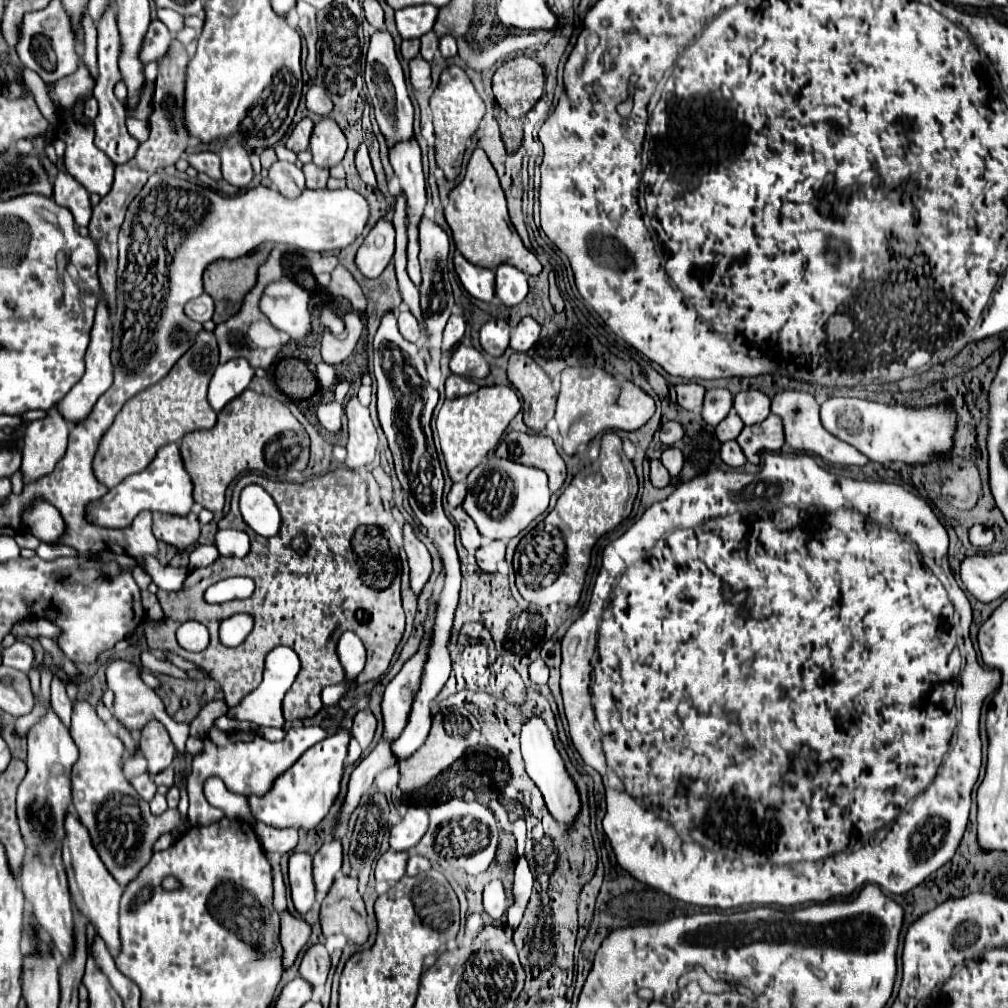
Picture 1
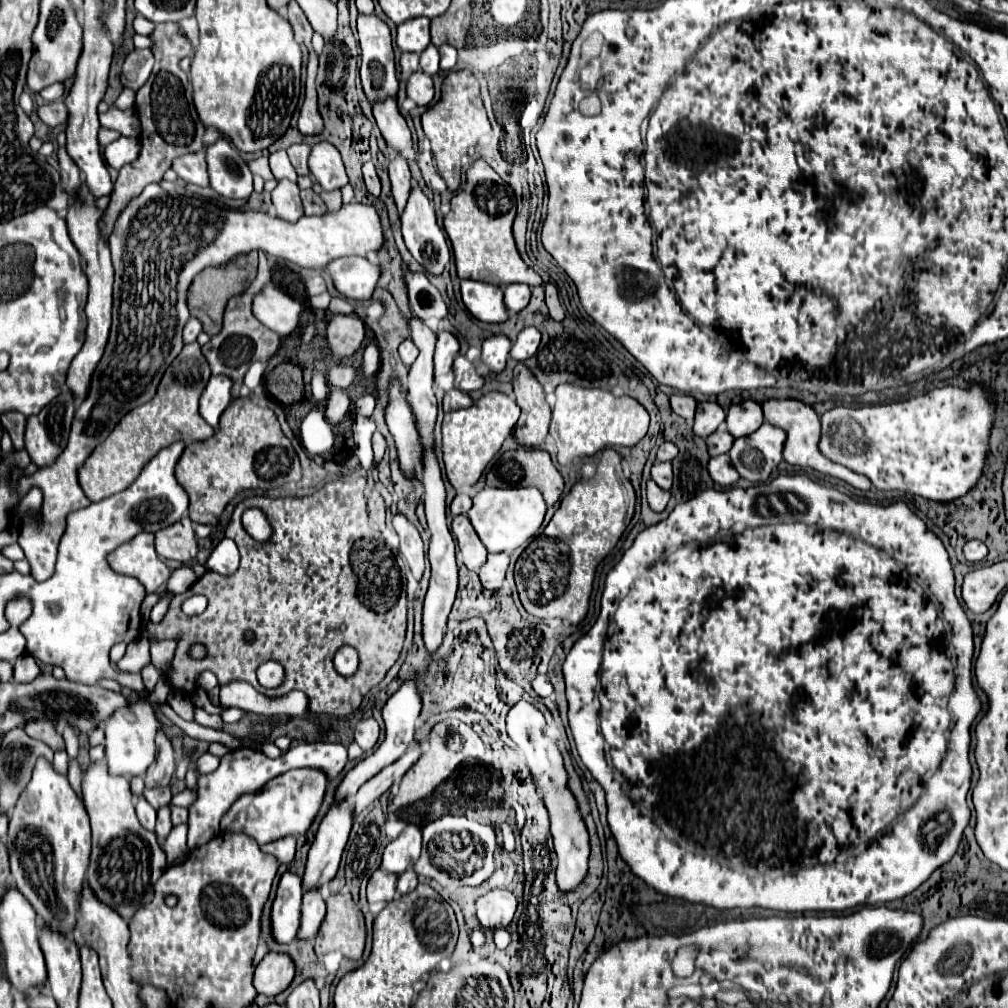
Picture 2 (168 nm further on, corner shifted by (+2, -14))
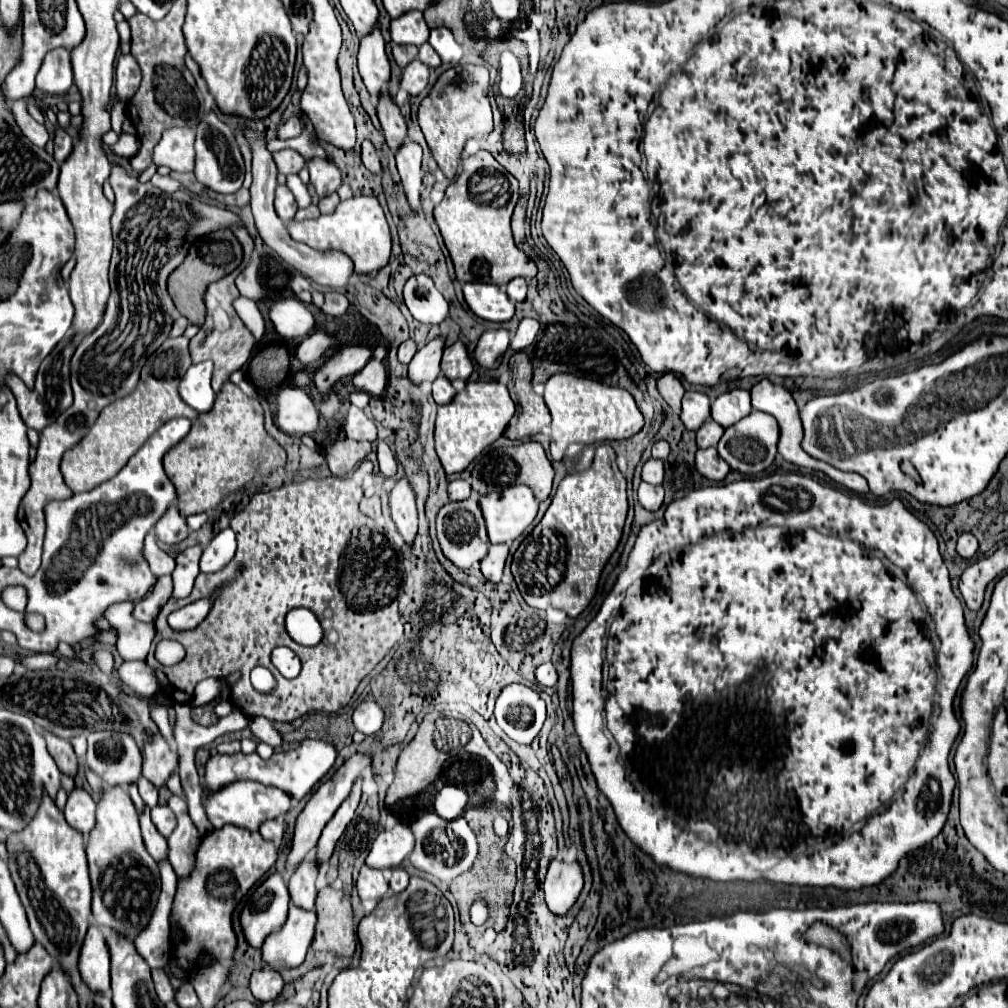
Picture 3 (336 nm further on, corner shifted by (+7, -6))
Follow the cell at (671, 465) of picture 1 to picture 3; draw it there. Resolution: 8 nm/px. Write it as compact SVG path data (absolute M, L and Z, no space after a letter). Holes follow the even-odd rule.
M648 459L642 467L642 481L650 485L662 485L662 479L664 479L664 461Z

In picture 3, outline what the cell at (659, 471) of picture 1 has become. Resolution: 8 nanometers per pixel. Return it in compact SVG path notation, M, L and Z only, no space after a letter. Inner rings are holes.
M642 481L640 487L638 487L638 501L640 501L640 505L642 505L644 509L648 509L648 511L660 509L660 505L662 505L662 501L664 501L664 487L662 487L662 485L652 487L652 485L648 485L648 483Z

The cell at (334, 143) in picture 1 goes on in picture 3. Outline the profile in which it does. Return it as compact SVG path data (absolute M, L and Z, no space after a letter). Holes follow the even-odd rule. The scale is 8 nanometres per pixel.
M312 157L308 161L308 169L310 169L310 181L316 187L318 197L326 197L334 193L342 183L342 173L336 167L336 163L330 159Z

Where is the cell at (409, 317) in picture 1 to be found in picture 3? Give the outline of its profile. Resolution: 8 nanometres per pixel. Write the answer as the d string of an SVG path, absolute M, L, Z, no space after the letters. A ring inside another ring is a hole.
M408 339L408 341L404 341L404 343L400 345L400 349L398 349L398 359L400 359L402 363L410 363L410 359L414 357L414 353L416 353L416 343L414 343L412 339Z

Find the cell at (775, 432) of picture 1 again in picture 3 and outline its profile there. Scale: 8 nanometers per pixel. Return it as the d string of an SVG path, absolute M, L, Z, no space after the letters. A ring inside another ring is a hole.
M752 411L752 415L740 419L736 425L730 425L724 431L724 435L718 443L718 453L734 471L754 477L756 473L762 473L764 469L768 469L772 465L772 461L776 457L778 435L780 435L780 427L776 425L776 419L772 415L762 413L762 411Z

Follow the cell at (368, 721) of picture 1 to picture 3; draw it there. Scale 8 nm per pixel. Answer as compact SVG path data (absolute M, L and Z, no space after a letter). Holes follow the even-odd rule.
M362 701L354 709L354 727L364 735L376 733L384 723L384 713L376 701Z

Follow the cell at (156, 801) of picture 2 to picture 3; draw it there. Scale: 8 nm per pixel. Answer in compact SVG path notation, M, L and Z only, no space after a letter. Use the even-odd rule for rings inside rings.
M144 777L138 779L138 789L140 789L140 797L144 799L144 803L148 803L150 807L158 805L158 789Z

